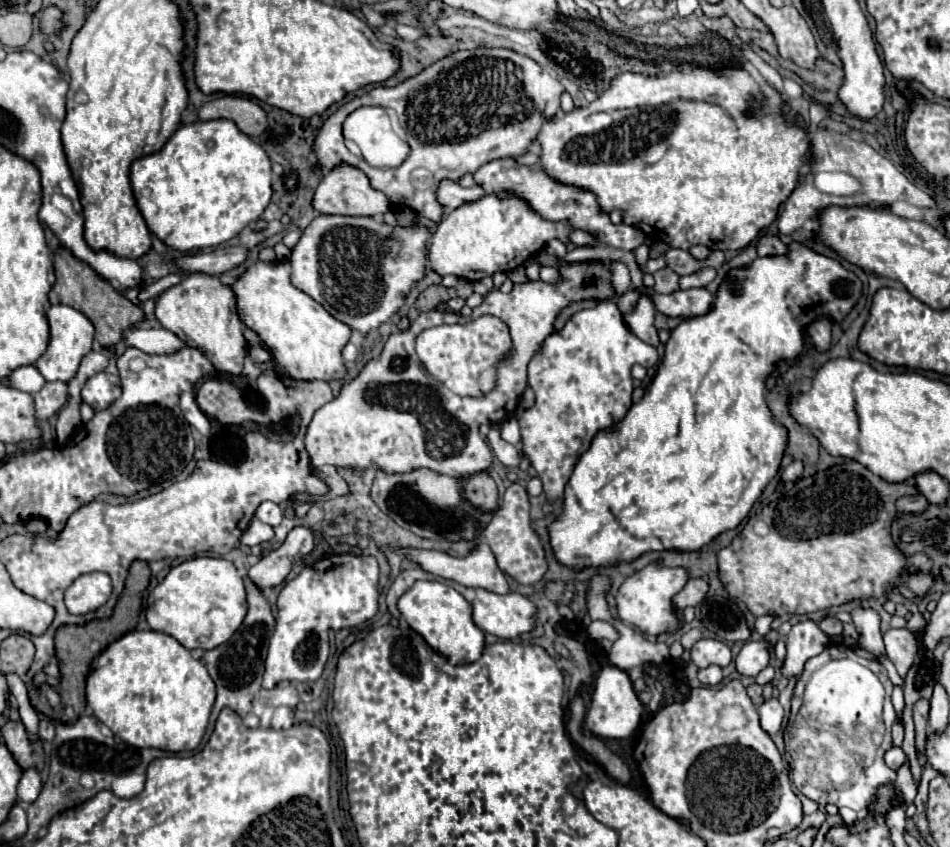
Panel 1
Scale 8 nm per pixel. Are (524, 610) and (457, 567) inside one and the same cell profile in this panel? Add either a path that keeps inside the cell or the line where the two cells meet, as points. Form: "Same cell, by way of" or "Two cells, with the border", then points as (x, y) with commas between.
Two cells, with the border (474, 589), (483, 588), (484, 590), (489, 590), (490, 592), (495, 592), (496, 594), (501, 595), (509, 594), (513, 589)

